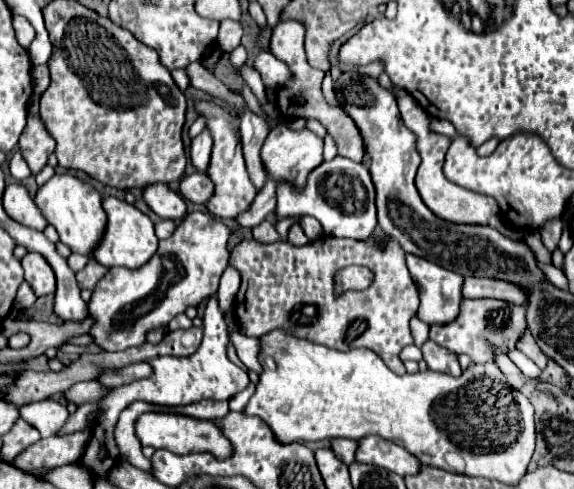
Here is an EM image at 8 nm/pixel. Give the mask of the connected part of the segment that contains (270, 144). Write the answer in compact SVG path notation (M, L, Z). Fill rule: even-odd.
M276 126L270 130L264 148L262 148L262 160L266 164L266 172L274 176L276 180L292 180L296 186L304 186L304 180L312 168L316 168L322 162L322 148L324 142L308 128L292 130L288 126Z

